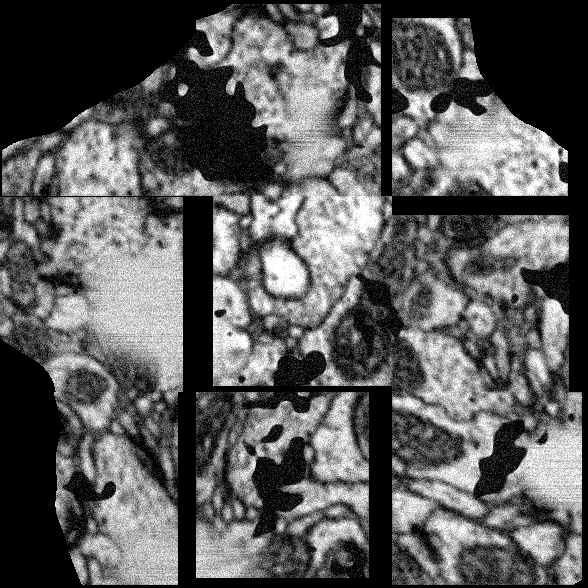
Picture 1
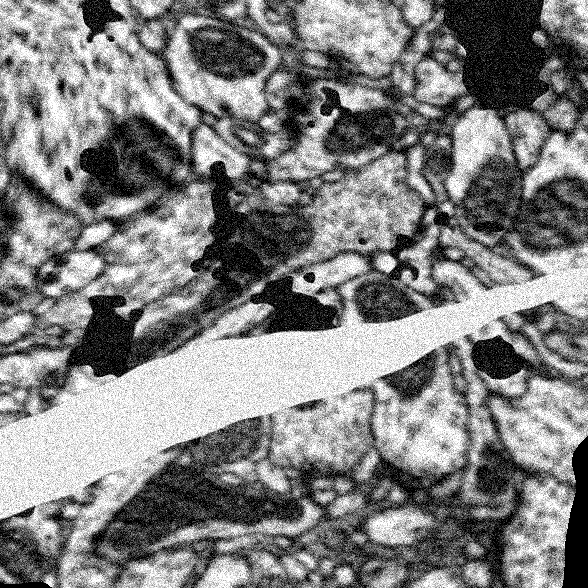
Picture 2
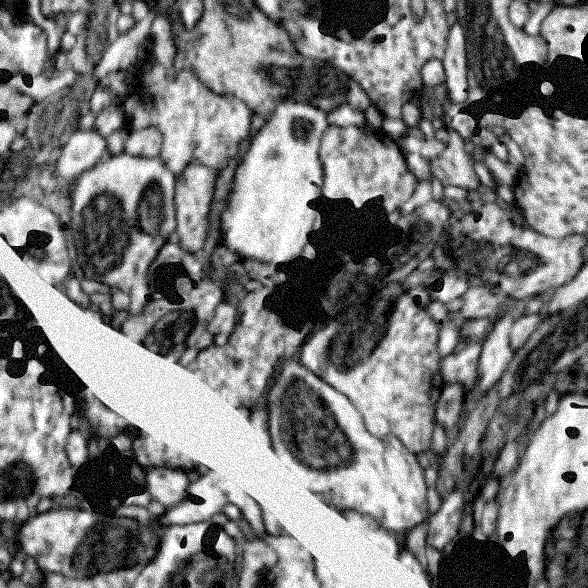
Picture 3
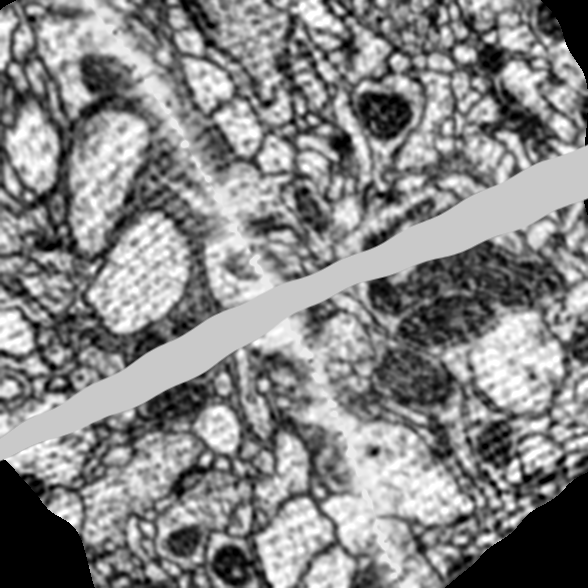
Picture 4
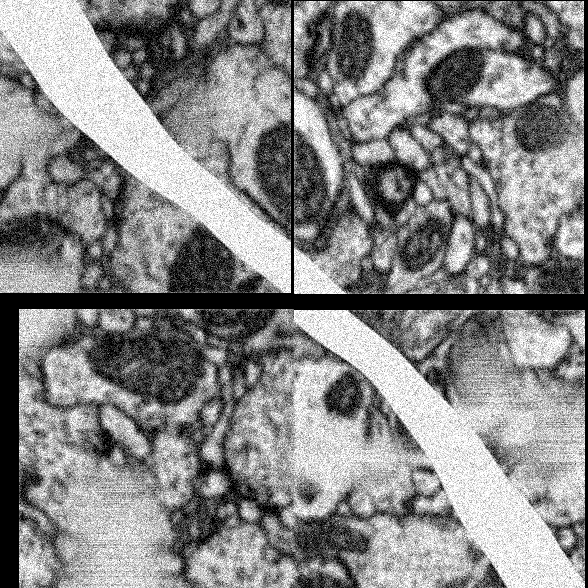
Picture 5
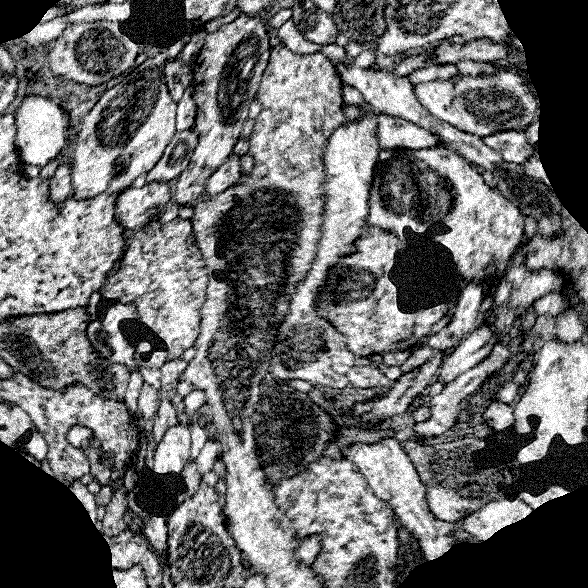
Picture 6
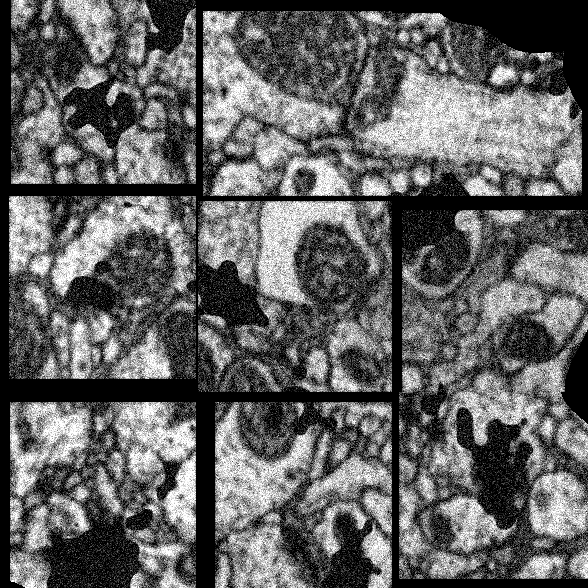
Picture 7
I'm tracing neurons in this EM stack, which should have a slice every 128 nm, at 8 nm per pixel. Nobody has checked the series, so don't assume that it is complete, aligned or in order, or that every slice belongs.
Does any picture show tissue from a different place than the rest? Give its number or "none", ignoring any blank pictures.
4

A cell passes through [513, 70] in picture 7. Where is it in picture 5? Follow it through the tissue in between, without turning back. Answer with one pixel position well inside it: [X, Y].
[567, 538]

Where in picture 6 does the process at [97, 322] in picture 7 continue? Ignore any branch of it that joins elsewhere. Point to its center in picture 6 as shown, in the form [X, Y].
[361, 376]

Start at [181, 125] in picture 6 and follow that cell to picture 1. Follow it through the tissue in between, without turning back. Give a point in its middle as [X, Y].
[173, 396]

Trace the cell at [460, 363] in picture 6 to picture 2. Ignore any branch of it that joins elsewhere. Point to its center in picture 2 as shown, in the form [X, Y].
[400, 525]

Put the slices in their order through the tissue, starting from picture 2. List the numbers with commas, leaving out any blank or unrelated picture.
2, 6, 1, 3, 5, 7

